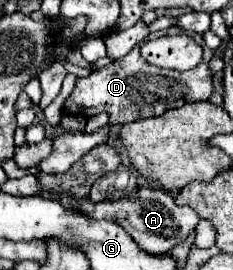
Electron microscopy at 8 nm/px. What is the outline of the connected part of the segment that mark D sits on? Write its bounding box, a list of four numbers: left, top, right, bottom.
[65,45,213,125]

